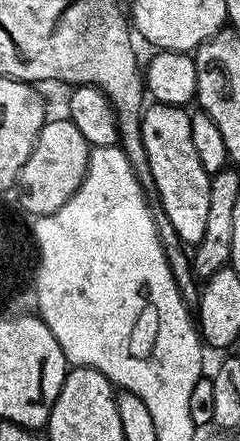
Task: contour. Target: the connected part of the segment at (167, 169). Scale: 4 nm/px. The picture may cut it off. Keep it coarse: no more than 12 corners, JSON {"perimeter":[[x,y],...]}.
{"perimeter":[[142,114],[150,181],[174,233],[197,245],[211,174],[192,147],[191,114]]}

